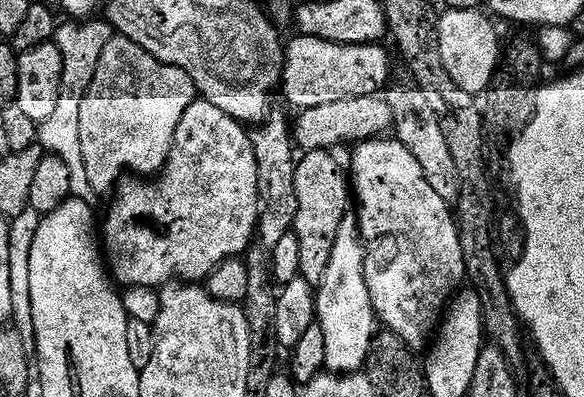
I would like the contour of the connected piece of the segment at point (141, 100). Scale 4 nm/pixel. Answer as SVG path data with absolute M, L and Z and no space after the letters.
M113 37L97 61L93 85L81 101L81 154L85 156L85 173L96 196L110 196L117 184L130 172L135 177L155 177L163 170L185 109L197 98L195 82L185 69L177 69L153 57L141 45L122 37Z

